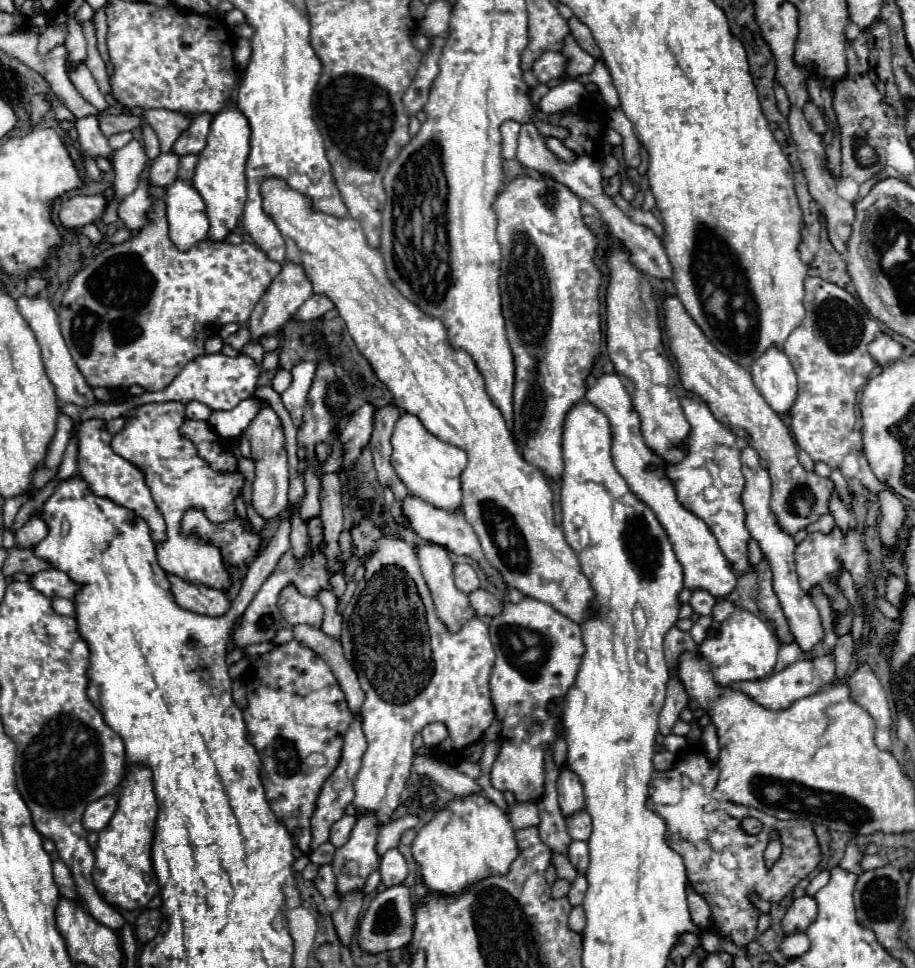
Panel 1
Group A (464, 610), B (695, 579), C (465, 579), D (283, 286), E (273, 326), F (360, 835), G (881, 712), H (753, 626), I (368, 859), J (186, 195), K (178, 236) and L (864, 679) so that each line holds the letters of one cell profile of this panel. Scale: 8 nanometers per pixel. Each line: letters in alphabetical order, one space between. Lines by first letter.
A
B
C
D E
F I
G L
H
J K

